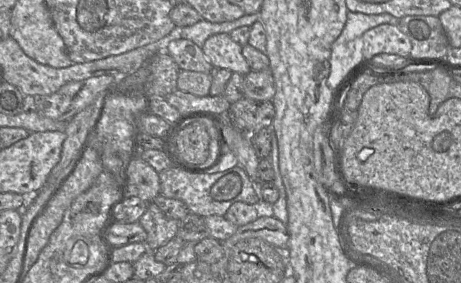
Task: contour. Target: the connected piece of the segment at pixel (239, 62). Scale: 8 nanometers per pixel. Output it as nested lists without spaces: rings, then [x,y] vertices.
[[[227,33],[210,36],[201,49],[214,68],[228,69],[243,76],[251,71],[242,55],[242,46],[233,41]]]

